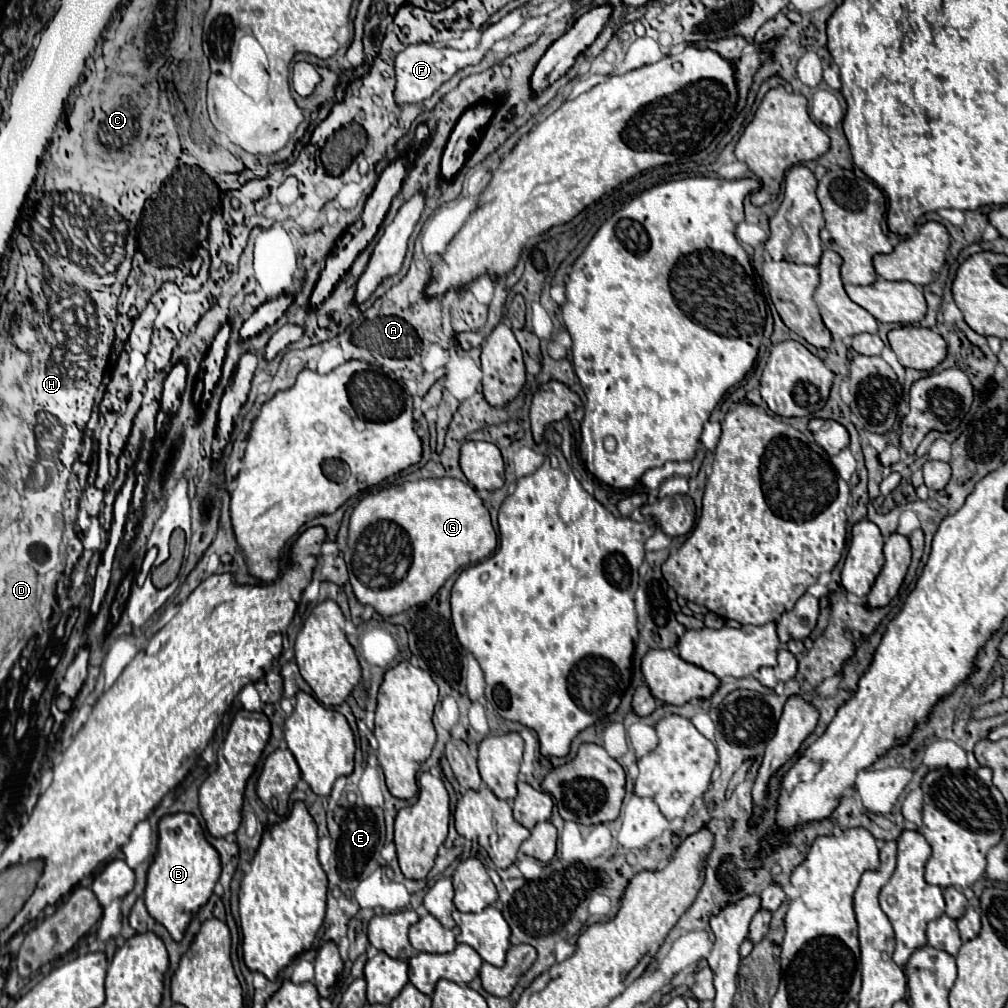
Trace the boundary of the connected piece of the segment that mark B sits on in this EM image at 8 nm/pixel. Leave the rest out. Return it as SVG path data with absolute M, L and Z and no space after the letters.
M189 813L161 817L157 831L159 843L155 859L147 871L145 905L149 915L159 921L175 941L181 941L191 917L199 911L201 905L207 903L213 893L221 873L219 853L209 845L197 819Z

